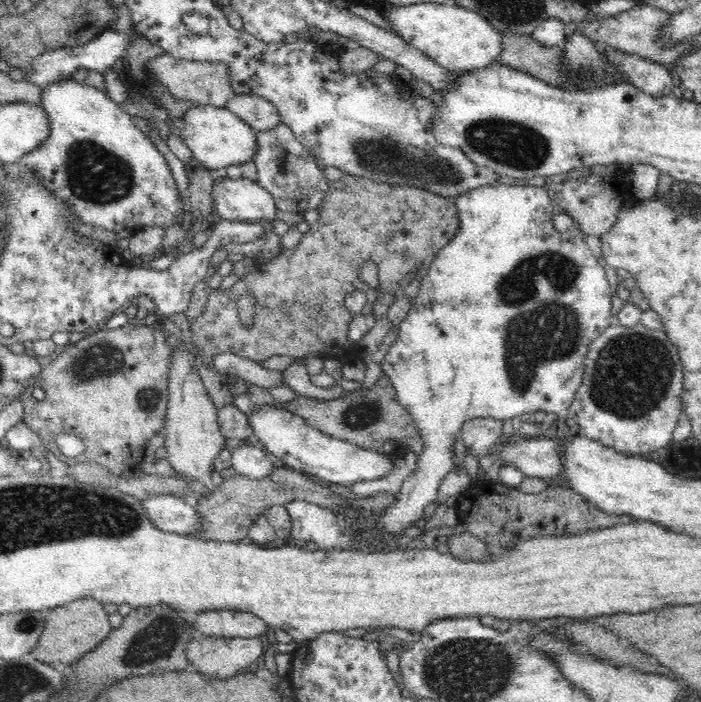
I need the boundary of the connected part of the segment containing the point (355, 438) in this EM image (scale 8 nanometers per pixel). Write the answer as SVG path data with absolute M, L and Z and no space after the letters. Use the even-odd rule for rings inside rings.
M382 374L380 379L371 389L361 387L358 390L347 392L344 396L331 400L317 399L299 395L285 403L275 401L268 390L261 386L248 383L247 391L252 394L252 400L260 406L268 404L274 407L282 406L284 409L306 419L312 428L331 436L332 438L349 442L367 448L368 450L381 451L388 440L395 440L397 447L411 450L418 457L424 448L424 439L420 436L420 429L406 407L397 399L395 388L389 378Z

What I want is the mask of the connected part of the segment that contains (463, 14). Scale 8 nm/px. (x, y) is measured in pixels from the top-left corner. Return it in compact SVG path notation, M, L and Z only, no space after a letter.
M418 3L392 8L383 16L406 44L419 49L436 64L450 71L476 72L495 62L502 52L502 34L476 12L453 3Z

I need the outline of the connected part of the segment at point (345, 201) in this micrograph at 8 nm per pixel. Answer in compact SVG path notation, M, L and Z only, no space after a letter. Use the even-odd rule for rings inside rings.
M343 173L338 180L329 181L328 192L316 209L320 218L309 223L310 229L293 249L281 250L274 260L250 264L248 272L227 291L212 290L204 312L192 323L192 337L208 365L212 365L214 355L223 352L234 353L258 364L274 354L298 359L318 351L324 358L334 357L343 364L352 362L361 356L355 355L358 347L354 347L348 338L353 315L345 308L344 298L356 290L364 293L367 301L361 313L372 313L374 302L381 292L400 294L398 282L409 272L424 269L460 228L460 215L452 199L420 187L391 185L348 173ZM366 260L377 264L380 291L358 279L358 268ZM242 294L254 296L256 310L252 326L242 326L239 321L237 300Z

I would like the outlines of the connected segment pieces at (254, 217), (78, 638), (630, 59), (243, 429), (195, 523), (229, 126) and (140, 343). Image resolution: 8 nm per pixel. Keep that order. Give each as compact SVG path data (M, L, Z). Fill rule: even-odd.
M244 177L216 180L211 196L219 215L217 218L221 220L268 225L275 218L274 197L257 180Z
M94 598L78 599L49 610L38 644L31 650L34 659L48 663L62 662L71 667L84 654L92 652L113 632L104 604Z
M606 46L605 52L611 66L626 73L629 83L641 92L654 97L672 94L675 85L671 70L665 65L622 53L613 47Z
M231 404L217 409L217 421L226 441L241 443L254 438L248 415Z
M161 494L142 502L149 520L158 530L194 535L203 528L203 519L197 508L188 506L182 498Z
M196 105L187 110L181 120L177 120L177 125L180 140L192 151L194 159L206 169L241 165L252 161L258 152L256 130L225 106L218 108L212 105Z
M136 322L114 329L108 329L105 325L102 325L100 330L96 330L95 332L92 331L86 333L85 335L76 337L72 343L67 344L67 347L57 356L55 360L52 360L48 366L44 367L44 370L37 376L35 382L30 386L27 386L22 396L20 396L22 403L24 403L25 406L23 414L24 422L36 434L38 434L38 436L40 436L44 448L47 448L50 450L50 452L53 452L56 458L59 458L67 465L74 466L74 464L82 464L82 462L91 462L92 464L99 464L100 466L107 468L115 476L119 476L119 474L125 468L128 468L127 462L130 460L130 458L132 458L132 454L134 454L134 452L140 452L140 450L142 451L146 442L148 442L148 440L150 440L154 434L157 432L164 432L167 404L169 401L168 372L170 372L170 363L172 357L172 348L166 343L166 336L168 336L167 331L157 328L156 326L147 326ZM36 388L42 388L42 390L44 390L45 398L43 400L37 400L34 397L32 392L34 392ZM64 433L72 434L82 440L82 443L84 443L84 452L82 452L80 456L76 456L76 458L68 458L65 454L62 454L62 451L56 444L56 439L59 434Z

